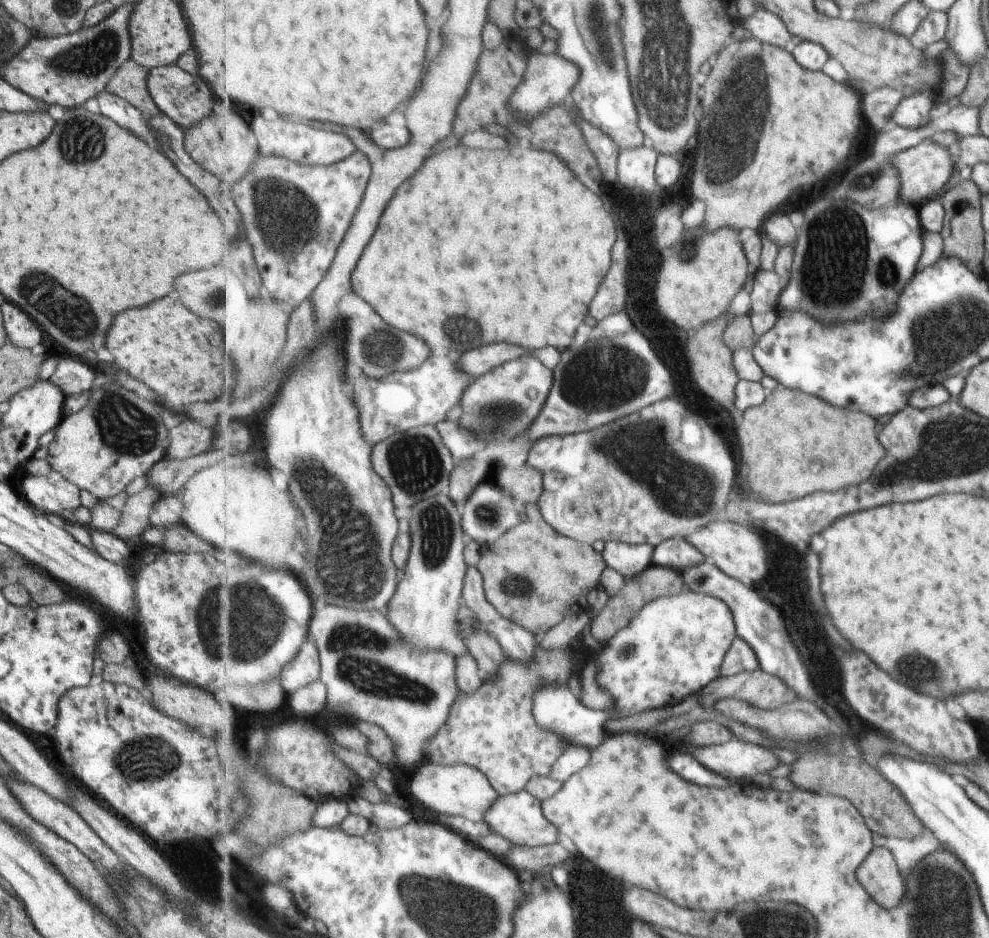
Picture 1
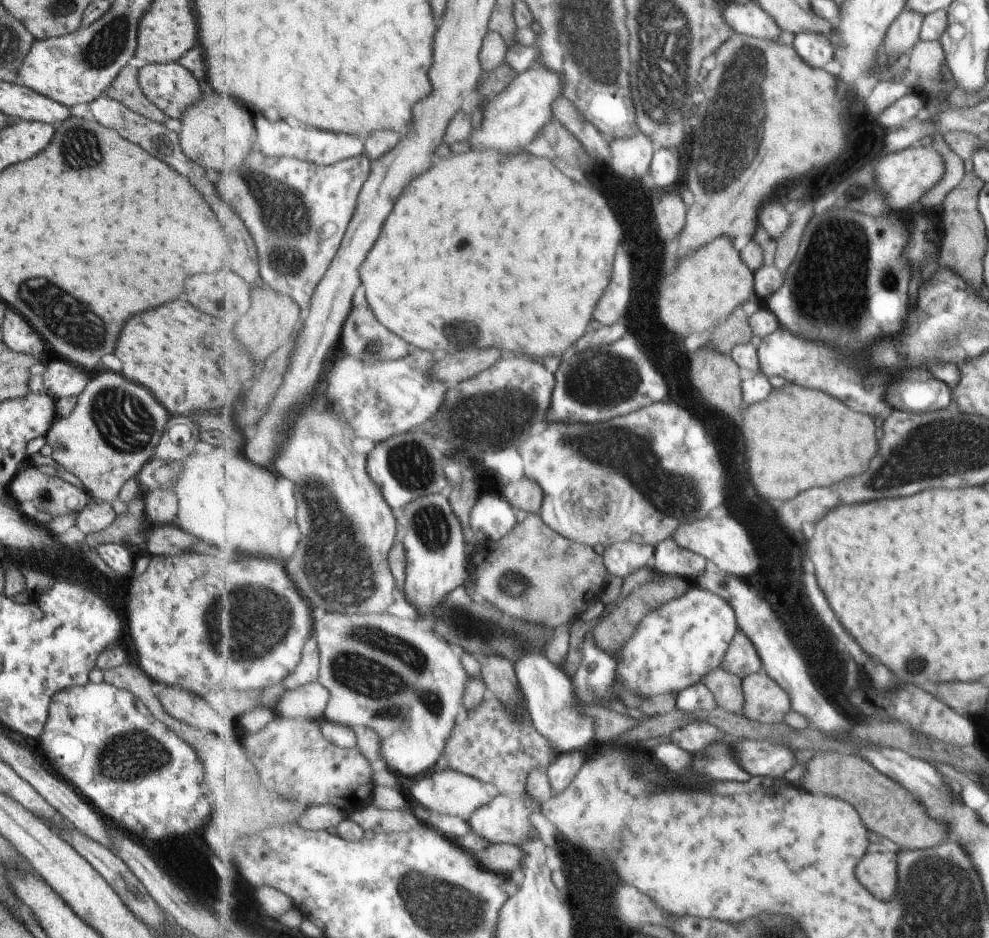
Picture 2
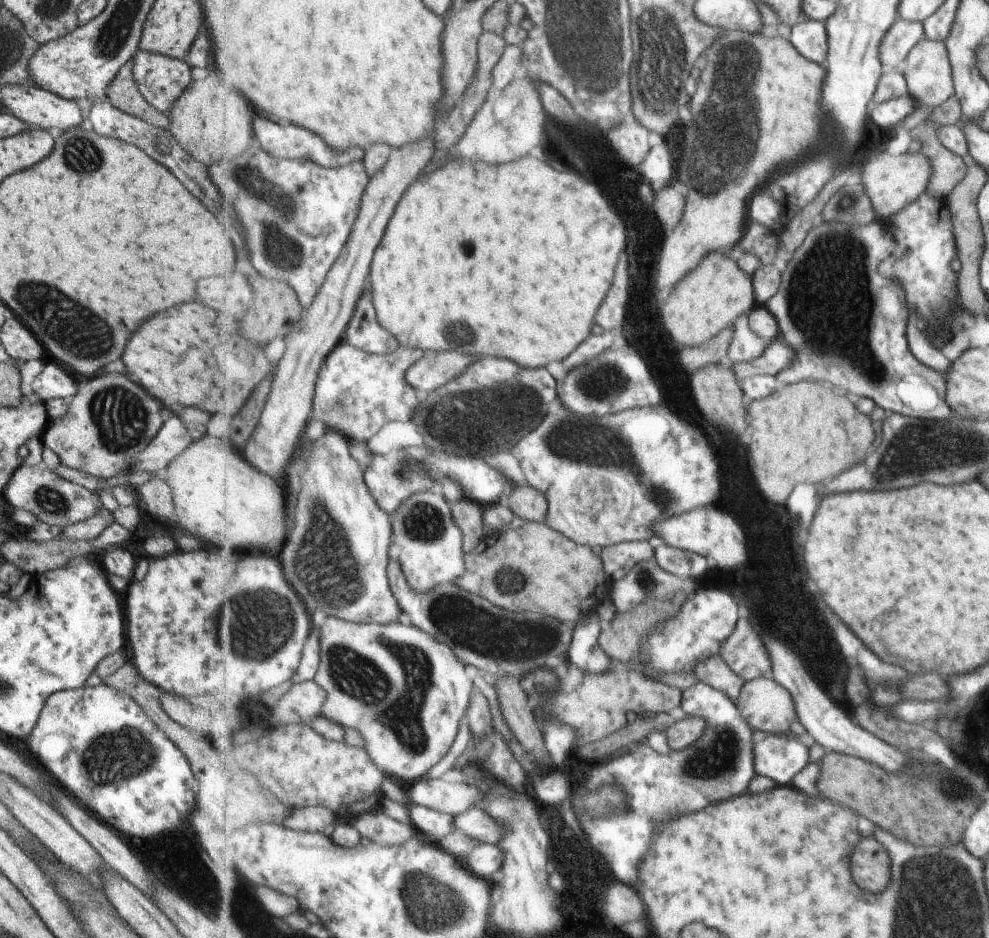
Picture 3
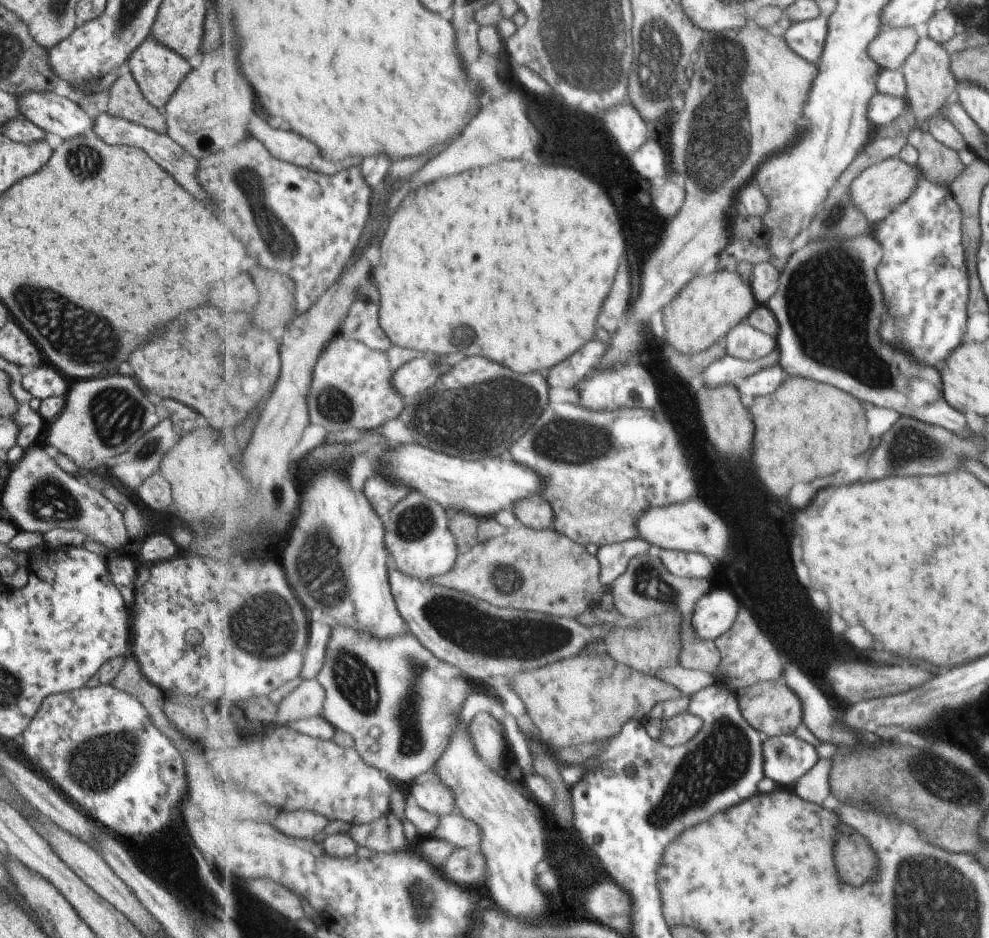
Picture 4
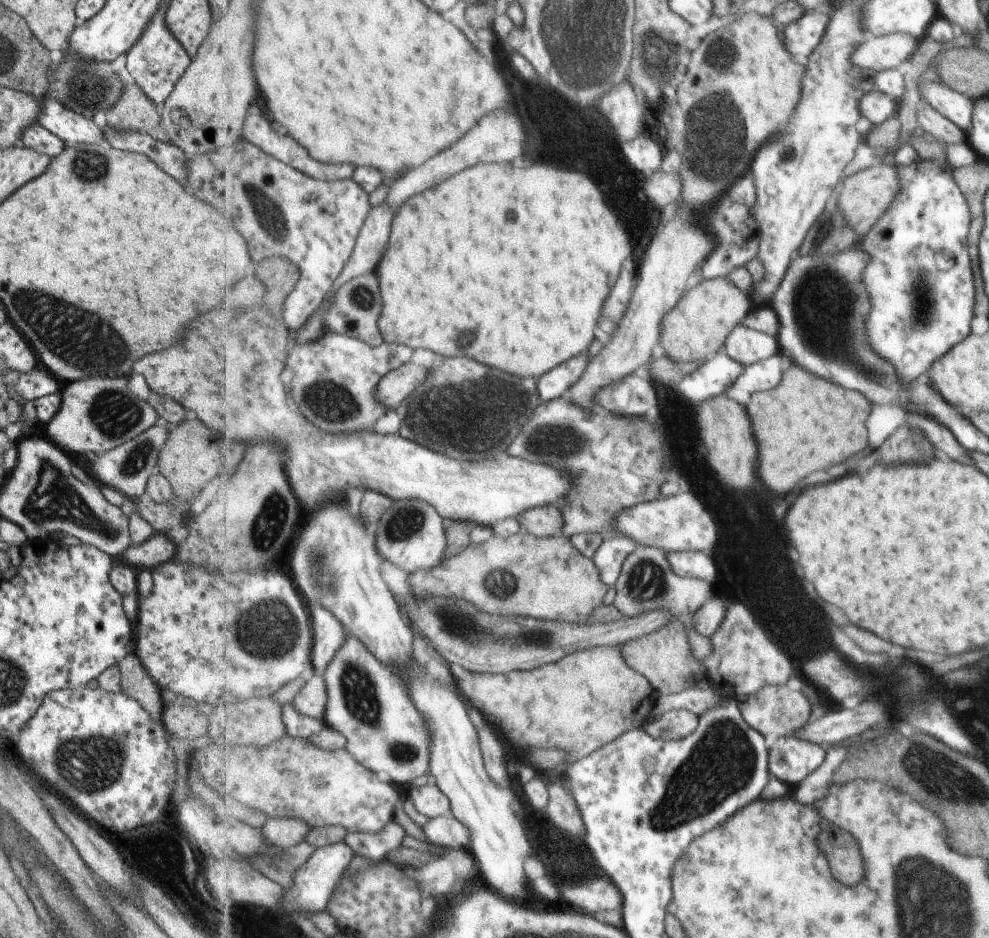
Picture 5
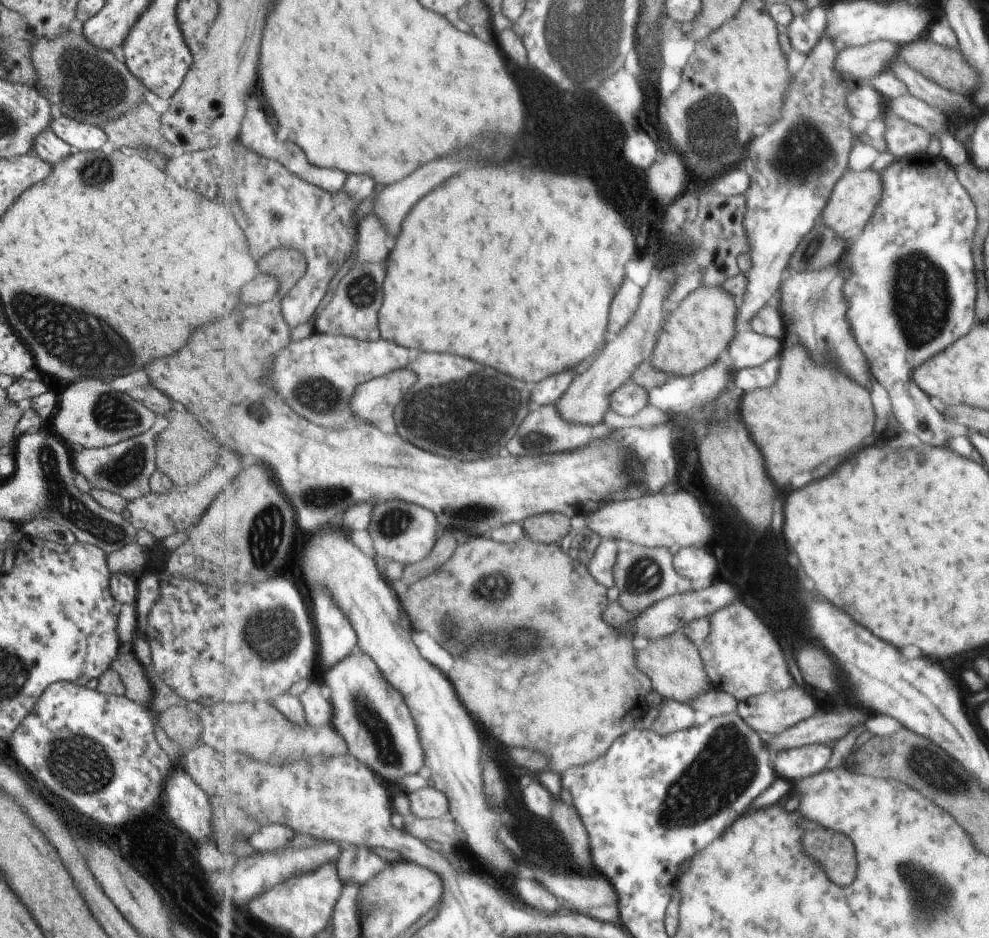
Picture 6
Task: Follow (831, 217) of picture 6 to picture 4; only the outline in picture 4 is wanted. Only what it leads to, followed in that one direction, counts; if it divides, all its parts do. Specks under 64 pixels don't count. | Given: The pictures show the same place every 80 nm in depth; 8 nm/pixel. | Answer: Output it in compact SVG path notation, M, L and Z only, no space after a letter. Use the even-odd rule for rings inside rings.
M897 156L889 157L865 169L852 181L848 191L854 196L854 203L865 213L872 226L876 227L909 198L921 174L917 165L905 164Z

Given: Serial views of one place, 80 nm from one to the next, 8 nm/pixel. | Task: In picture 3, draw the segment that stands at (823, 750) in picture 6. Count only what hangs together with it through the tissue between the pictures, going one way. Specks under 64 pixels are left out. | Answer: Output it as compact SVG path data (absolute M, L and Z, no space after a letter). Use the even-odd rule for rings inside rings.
M771 736L758 739L755 744L756 771L758 775L771 777L779 786L791 784L795 774L799 774L809 764L808 743L792 740L790 737Z

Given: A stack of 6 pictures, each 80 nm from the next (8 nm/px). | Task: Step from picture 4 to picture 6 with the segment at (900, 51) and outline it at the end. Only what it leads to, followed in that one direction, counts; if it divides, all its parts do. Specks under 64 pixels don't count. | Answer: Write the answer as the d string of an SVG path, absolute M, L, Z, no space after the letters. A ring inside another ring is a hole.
M881 40L846 48L837 56L835 70L839 70L839 74L844 78L858 85L869 85L877 74L887 70L889 62L897 56L899 44L899 42Z

